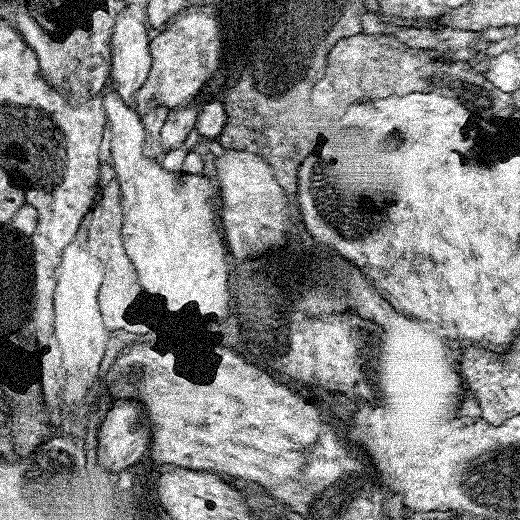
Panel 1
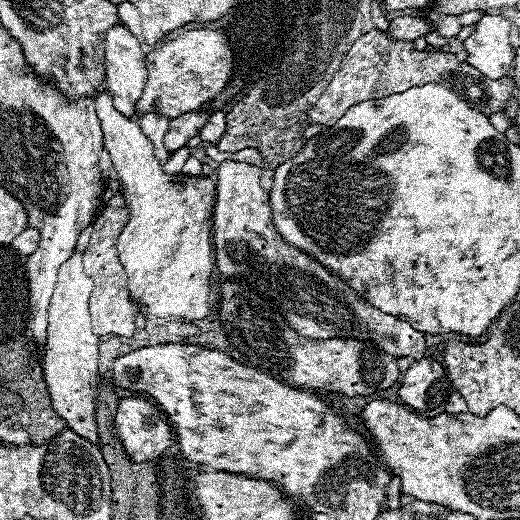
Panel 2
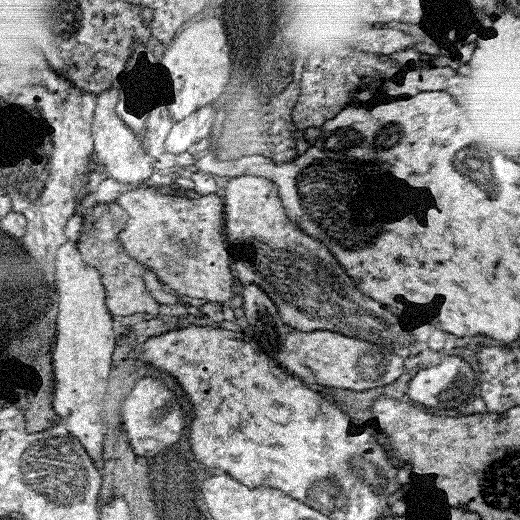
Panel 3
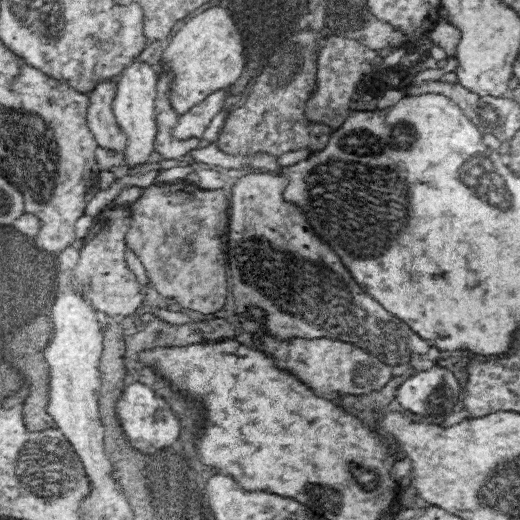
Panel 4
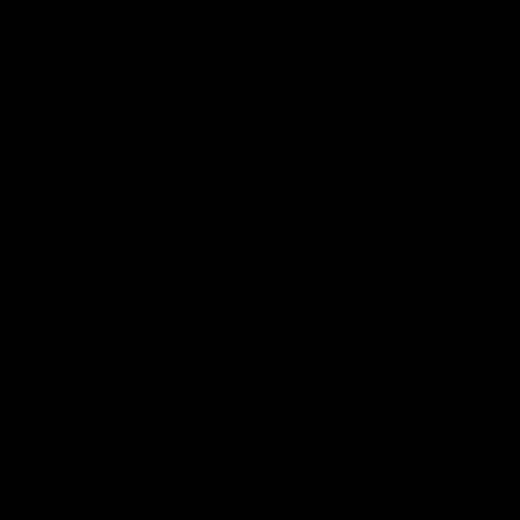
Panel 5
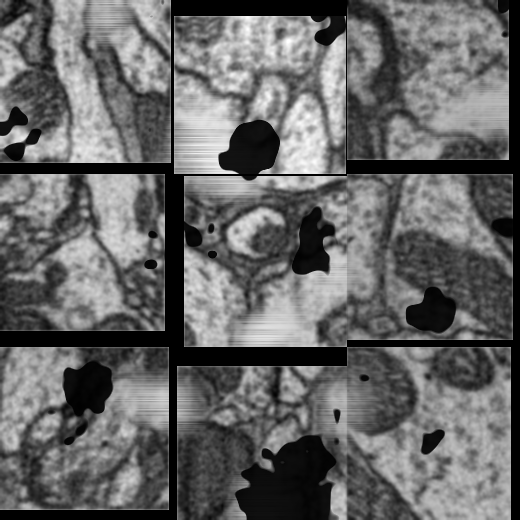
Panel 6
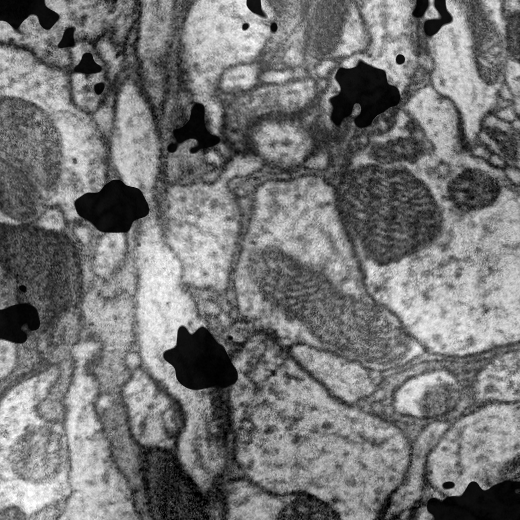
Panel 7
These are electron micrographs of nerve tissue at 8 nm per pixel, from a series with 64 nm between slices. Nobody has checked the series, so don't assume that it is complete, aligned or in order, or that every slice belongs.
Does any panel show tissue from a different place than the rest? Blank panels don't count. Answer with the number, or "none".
none

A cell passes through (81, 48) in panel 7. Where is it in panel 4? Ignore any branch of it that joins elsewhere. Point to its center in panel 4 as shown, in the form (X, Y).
(102, 121)

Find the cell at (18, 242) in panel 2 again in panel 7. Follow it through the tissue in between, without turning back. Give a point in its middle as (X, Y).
(53, 221)

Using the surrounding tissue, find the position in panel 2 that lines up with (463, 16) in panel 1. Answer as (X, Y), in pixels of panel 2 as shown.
(447, 0)

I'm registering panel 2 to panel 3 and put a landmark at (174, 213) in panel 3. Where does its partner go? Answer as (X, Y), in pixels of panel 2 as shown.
(174, 203)

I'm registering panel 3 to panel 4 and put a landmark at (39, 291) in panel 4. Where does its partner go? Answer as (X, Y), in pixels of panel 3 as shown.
(42, 292)

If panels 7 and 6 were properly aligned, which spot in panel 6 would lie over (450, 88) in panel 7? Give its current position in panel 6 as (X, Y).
(105, 239)

